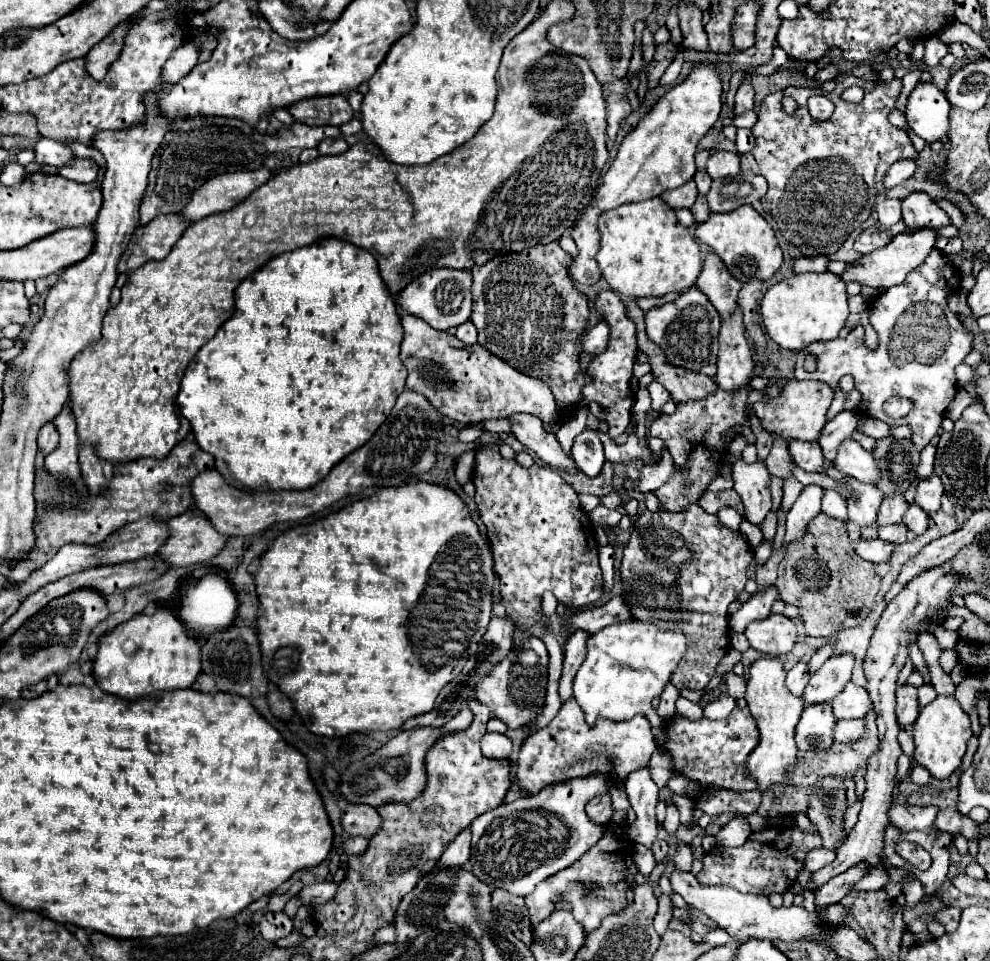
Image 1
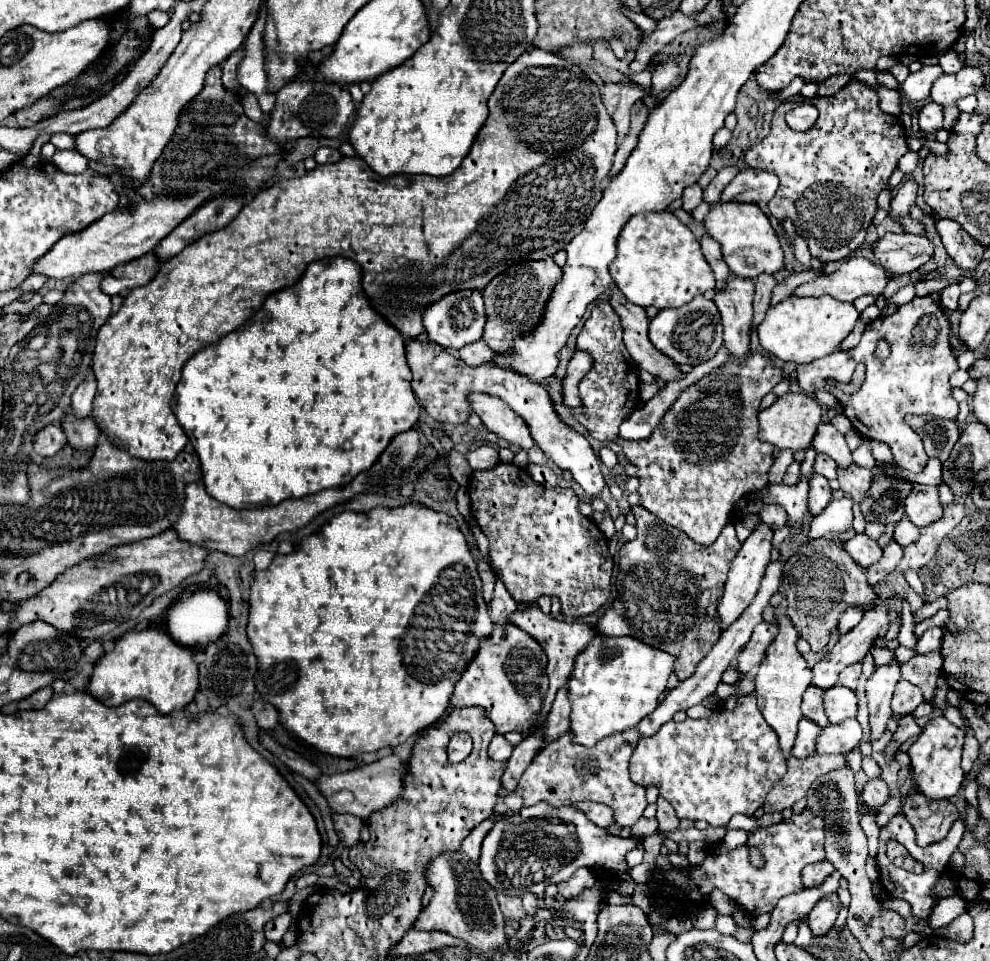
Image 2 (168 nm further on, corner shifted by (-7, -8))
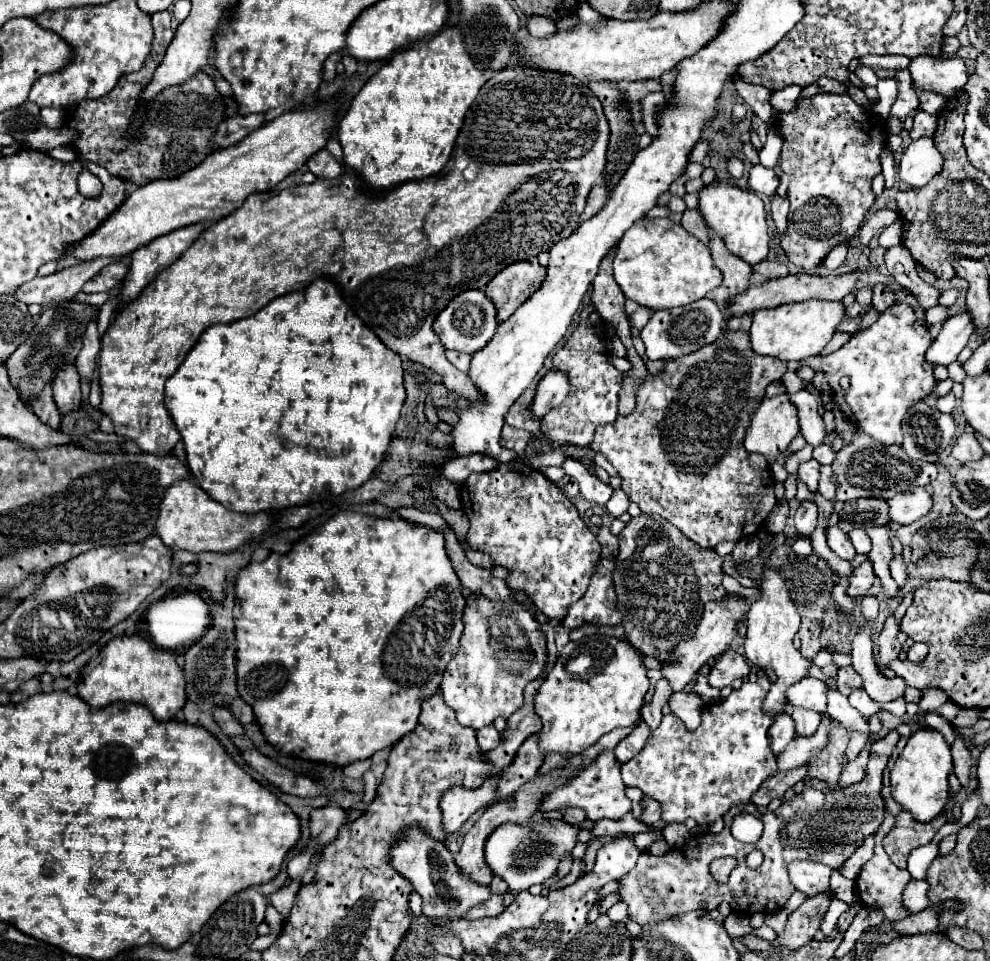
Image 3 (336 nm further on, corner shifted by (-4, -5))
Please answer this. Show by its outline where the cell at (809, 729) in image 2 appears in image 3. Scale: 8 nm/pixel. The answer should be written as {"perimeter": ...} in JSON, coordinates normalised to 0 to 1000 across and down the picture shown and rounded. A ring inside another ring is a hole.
{"perimeter":[[[796,742],[784,744],[784,748],[780,752],[780,761],[776,761],[776,765],[780,765],[780,781],[784,781],[784,786],[790,784],[794,779],[794,775],[804,767],[800,746]]]}

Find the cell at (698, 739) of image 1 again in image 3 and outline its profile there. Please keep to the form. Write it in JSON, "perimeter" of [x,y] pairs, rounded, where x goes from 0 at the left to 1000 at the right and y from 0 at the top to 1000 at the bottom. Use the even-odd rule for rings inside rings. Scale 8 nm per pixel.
{"perimeter":[[[768,698],[764,711],[754,709],[735,727],[715,734],[709,742],[709,754],[703,761],[695,761],[681,742],[671,744],[651,779],[630,794],[630,817],[644,819],[653,829],[665,834],[669,854],[673,856],[691,856],[699,850],[705,858],[713,861],[737,840],[756,836],[768,815],[784,804],[784,788],[778,781],[776,767],[780,746],[770,738],[776,715],[778,709]]]}

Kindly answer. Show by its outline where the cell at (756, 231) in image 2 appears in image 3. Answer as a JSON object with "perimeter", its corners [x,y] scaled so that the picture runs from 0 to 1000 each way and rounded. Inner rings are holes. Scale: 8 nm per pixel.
{"perimeter":[[[723,186],[721,190],[713,193],[707,201],[707,222],[713,232],[731,249],[733,257],[754,274],[764,276],[776,267],[778,247],[774,236],[774,222],[772,211],[764,201],[752,199],[737,188]]]}

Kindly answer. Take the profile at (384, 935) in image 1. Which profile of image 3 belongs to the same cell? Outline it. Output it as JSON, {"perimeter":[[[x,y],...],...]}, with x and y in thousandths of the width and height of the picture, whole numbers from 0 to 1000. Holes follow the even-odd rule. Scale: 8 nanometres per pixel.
{"perimeter":[[[410,861],[404,867],[404,873],[400,873],[400,877],[396,877],[396,879],[398,879],[398,886],[394,888],[394,898],[424,929],[424,933],[428,938],[426,950],[430,954],[434,954],[434,956],[453,956],[453,958],[465,956],[473,950],[473,946],[477,946],[479,942],[483,942],[483,940],[487,940],[495,933],[495,925],[485,923],[479,917],[471,915],[463,906],[463,902],[459,900],[459,892],[448,881],[448,877],[442,875],[442,873],[436,873],[430,865]]]}

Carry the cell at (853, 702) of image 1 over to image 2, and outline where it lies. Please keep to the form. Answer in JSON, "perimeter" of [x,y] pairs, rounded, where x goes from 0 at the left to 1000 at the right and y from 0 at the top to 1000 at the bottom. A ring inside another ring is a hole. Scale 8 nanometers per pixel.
{"perimeter":[[[839,714],[833,718],[833,739],[839,753],[847,753],[856,747],[866,745],[866,726],[864,720],[856,714]]]}

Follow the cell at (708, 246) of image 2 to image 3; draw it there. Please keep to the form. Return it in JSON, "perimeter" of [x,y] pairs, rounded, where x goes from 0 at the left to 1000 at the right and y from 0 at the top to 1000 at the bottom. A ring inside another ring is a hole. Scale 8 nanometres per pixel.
{"perimeter":[[[693,217],[693,220],[689,222],[687,234],[689,234],[695,242],[699,242],[701,247],[705,247],[709,253],[715,255],[715,238],[713,238],[713,234],[711,234],[711,230],[709,230],[709,224],[707,224],[703,217]]]}

